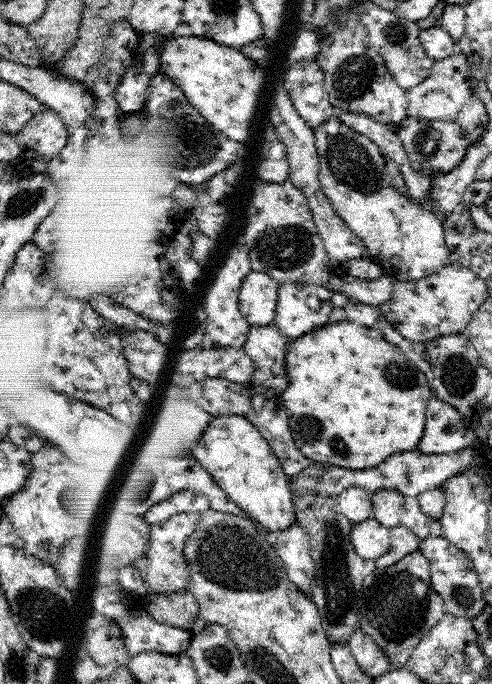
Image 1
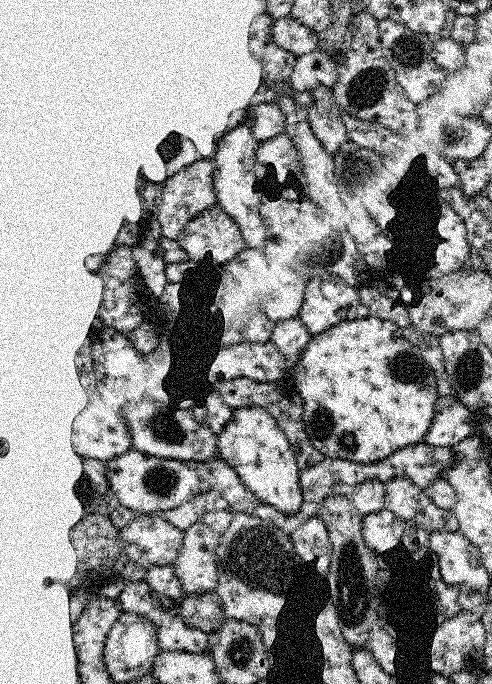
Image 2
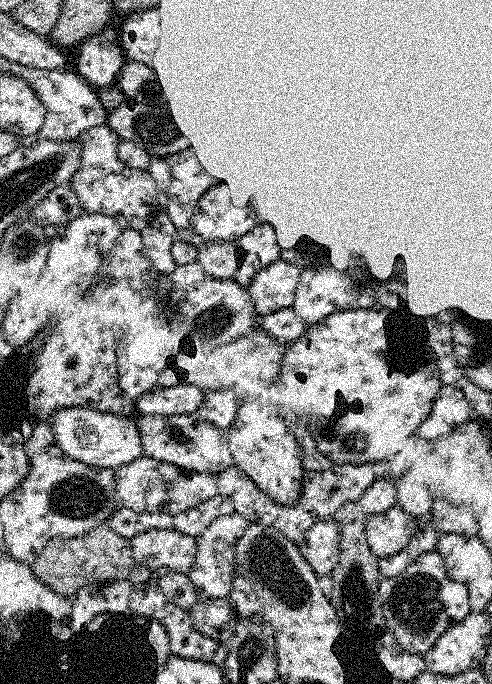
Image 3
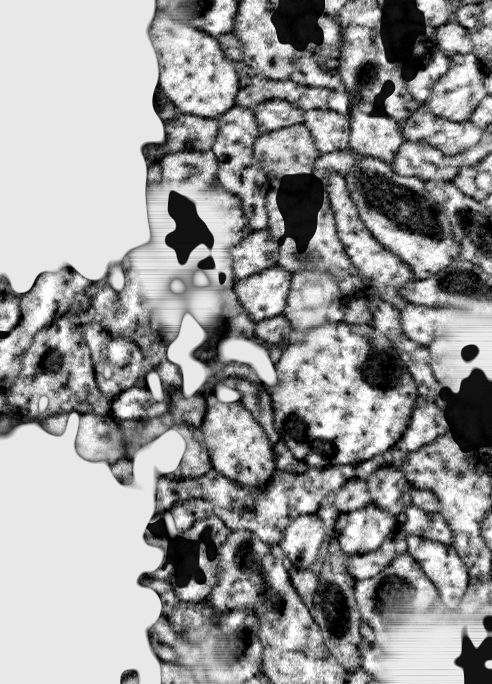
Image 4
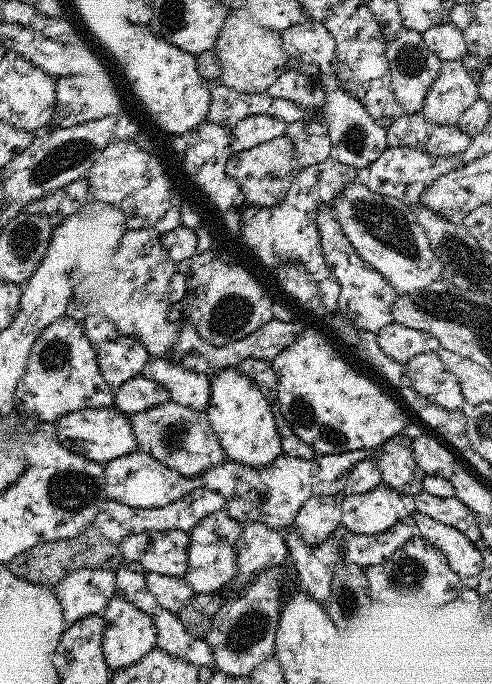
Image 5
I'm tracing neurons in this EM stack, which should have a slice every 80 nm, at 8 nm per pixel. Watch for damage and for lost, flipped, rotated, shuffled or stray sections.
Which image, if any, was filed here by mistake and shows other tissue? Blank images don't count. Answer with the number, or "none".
none

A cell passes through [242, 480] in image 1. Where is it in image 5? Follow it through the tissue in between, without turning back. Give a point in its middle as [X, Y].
[243, 418]

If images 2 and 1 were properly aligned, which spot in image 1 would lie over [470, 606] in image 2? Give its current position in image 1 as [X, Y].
[455, 611]

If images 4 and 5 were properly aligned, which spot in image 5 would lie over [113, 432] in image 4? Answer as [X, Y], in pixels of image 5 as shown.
[123, 424]

